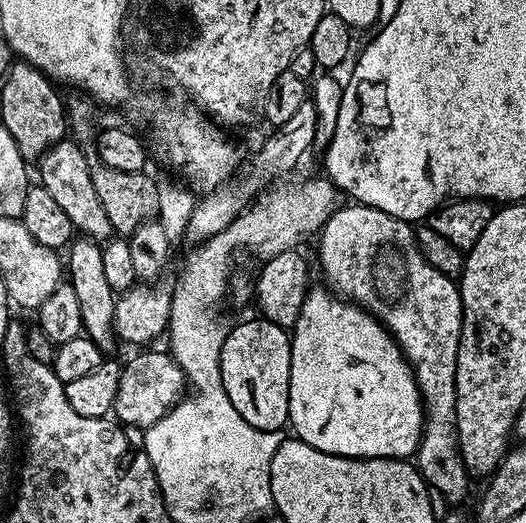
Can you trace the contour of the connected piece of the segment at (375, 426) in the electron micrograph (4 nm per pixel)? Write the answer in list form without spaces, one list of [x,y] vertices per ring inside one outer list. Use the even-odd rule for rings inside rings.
[[[313,286],[308,292],[306,301],[302,301],[302,311],[298,313],[298,321],[290,329],[292,356],[290,357],[290,401],[288,402],[288,423],[293,427],[295,438],[306,445],[314,445],[314,449],[322,449],[322,453],[331,455],[347,455],[349,459],[403,459],[415,456],[420,446],[420,433],[424,429],[424,401],[420,398],[420,386],[416,384],[416,375],[412,366],[400,352],[399,345],[390,332],[363,307],[357,307],[351,301],[337,297],[331,290],[323,286]]]

